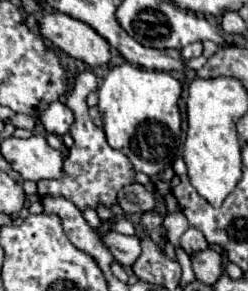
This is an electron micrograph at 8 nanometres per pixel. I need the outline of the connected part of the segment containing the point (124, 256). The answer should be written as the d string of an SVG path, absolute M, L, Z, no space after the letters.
M109 230L101 236L101 242L111 252L111 256L123 266L131 266L141 254L141 244L137 236L123 236L115 230Z

